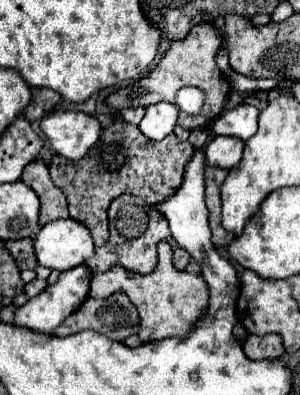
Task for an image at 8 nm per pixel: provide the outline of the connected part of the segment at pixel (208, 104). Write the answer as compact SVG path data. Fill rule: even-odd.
M198 24L194 26L188 36L180 42L172 42L168 52L162 56L162 60L148 72L148 76L136 80L130 86L118 88L112 94L104 98L104 102L112 110L122 108L136 108L136 106L150 106L156 102L174 102L174 94L182 86L196 86L204 92L204 106L198 116L180 116L180 126L194 130L194 128L206 128L222 110L224 100L230 94L230 84L224 78L224 74L216 66L216 52L220 48L220 34L214 30L212 24Z

